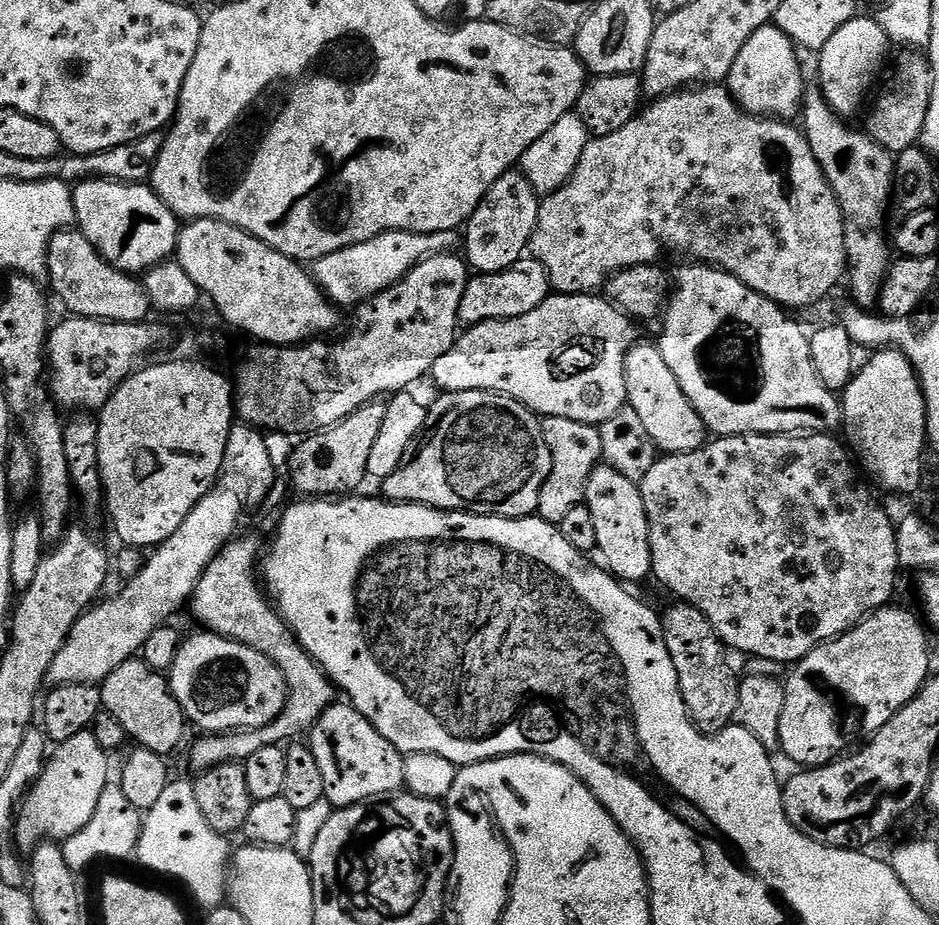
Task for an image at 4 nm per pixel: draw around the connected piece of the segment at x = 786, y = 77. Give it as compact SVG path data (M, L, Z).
M769 26L759 28L742 46L742 54L734 58L726 87L733 100L746 112L765 118L792 118L797 115L804 99L806 81L800 77L800 68L796 65L794 43L782 29Z

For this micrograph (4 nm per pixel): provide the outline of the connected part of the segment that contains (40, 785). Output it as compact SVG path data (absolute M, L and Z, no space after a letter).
M91 730L70 738L70 742L59 745L51 753L50 759L44 765L44 770L35 783L31 785L30 791L24 796L18 809L18 819L15 821L14 841L20 848L31 850L37 844L45 842L63 842L78 834L90 822L94 816L94 810L98 807L98 800L102 797L103 788L109 784L108 760L109 753L98 746L98 738L94 738Z

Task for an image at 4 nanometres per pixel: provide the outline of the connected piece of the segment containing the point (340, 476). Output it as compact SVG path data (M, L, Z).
M373 402L354 410L350 418L338 422L333 428L325 428L307 437L305 444L296 448L292 456L292 484L300 491L304 498L344 498L355 493L356 488L368 476L368 463L370 462L370 450L378 439L378 430L382 430L382 422L386 419L387 403Z

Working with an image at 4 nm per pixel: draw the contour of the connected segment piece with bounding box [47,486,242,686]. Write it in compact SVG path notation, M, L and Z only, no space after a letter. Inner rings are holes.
M223 486L202 497L186 522L182 522L182 526L178 526L178 530L174 530L174 534L166 538L166 542L143 561L139 574L127 581L117 596L112 596L109 600L101 599L77 618L62 650L58 650L50 666L47 679L56 686L99 686L105 678L114 674L114 670L118 670L118 666L122 666L122 662L133 659L143 649L146 638L150 638L154 630L165 627L171 621L168 619L183 604L185 607L191 601L192 592L198 586L206 566L237 535L240 506L242 507L241 493L231 492Z

